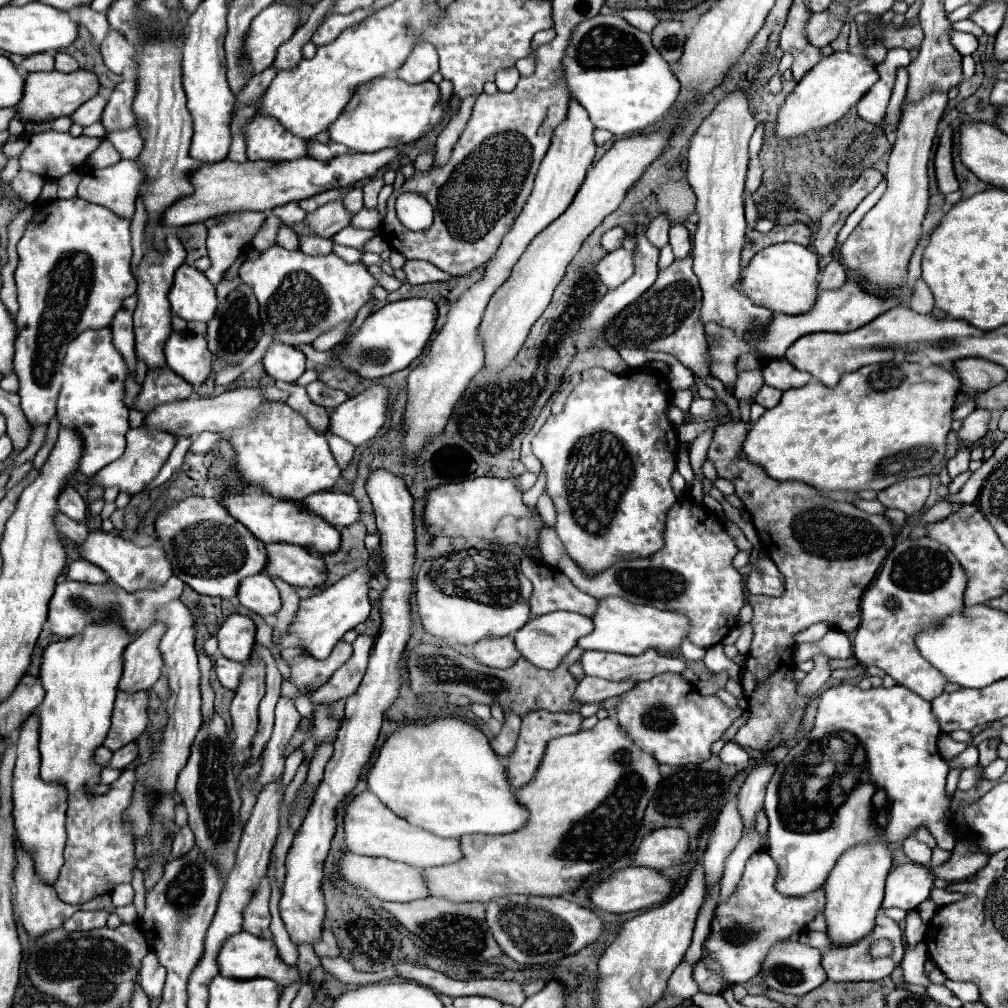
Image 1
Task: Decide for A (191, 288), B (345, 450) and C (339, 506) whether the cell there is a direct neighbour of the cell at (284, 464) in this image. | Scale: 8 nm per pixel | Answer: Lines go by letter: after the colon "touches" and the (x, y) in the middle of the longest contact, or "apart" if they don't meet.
A: apart
B: touches (332, 453)
C: touches (318, 491)

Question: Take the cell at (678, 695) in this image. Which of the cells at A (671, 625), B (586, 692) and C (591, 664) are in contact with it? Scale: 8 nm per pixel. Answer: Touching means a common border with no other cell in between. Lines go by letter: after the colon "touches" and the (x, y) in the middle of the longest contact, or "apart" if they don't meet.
A: apart
B: touches (630, 688)
C: touches (660, 673)

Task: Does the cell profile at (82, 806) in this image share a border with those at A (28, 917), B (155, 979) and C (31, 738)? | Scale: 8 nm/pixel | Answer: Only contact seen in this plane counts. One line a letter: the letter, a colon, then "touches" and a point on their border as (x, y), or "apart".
A: touches (75, 904)
B: apart
C: touches (65, 841)

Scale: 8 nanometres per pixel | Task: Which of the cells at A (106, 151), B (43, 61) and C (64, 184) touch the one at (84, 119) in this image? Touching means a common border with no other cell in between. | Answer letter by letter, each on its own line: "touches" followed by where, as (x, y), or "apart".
A: apart
B: apart
C: apart

